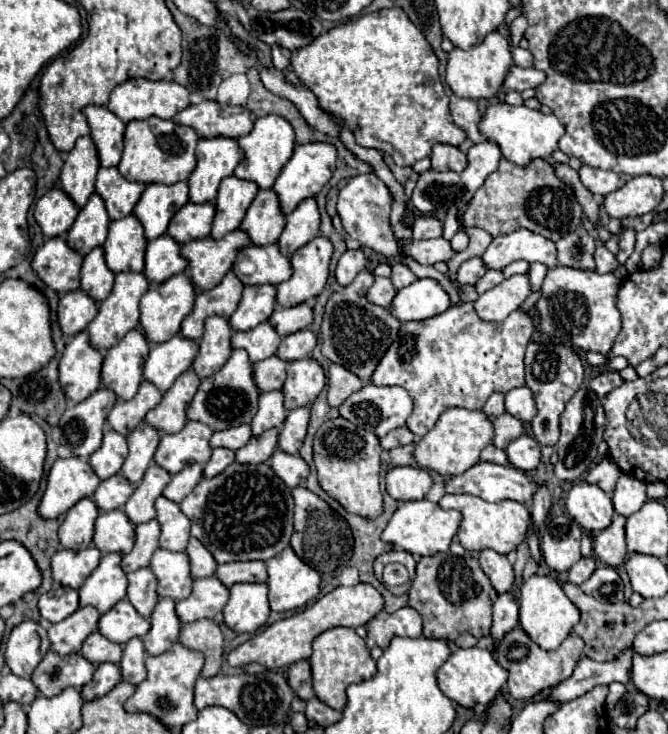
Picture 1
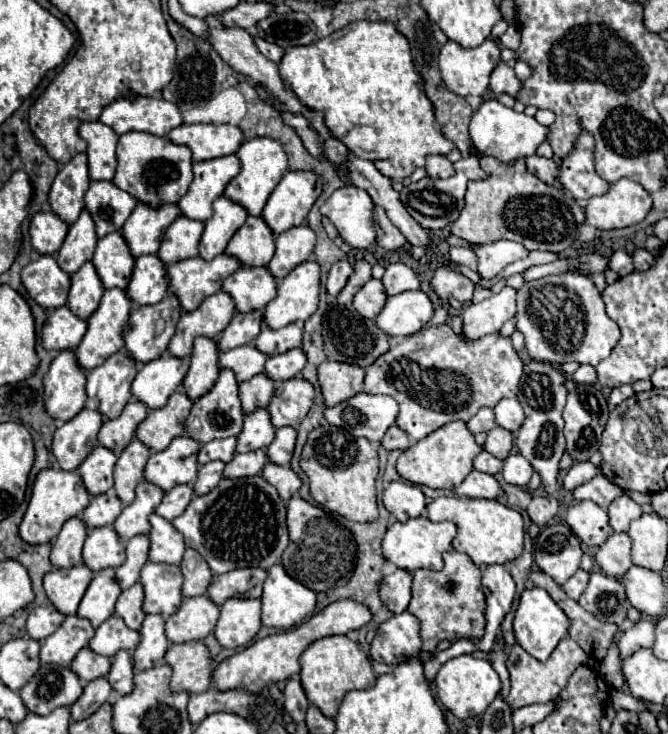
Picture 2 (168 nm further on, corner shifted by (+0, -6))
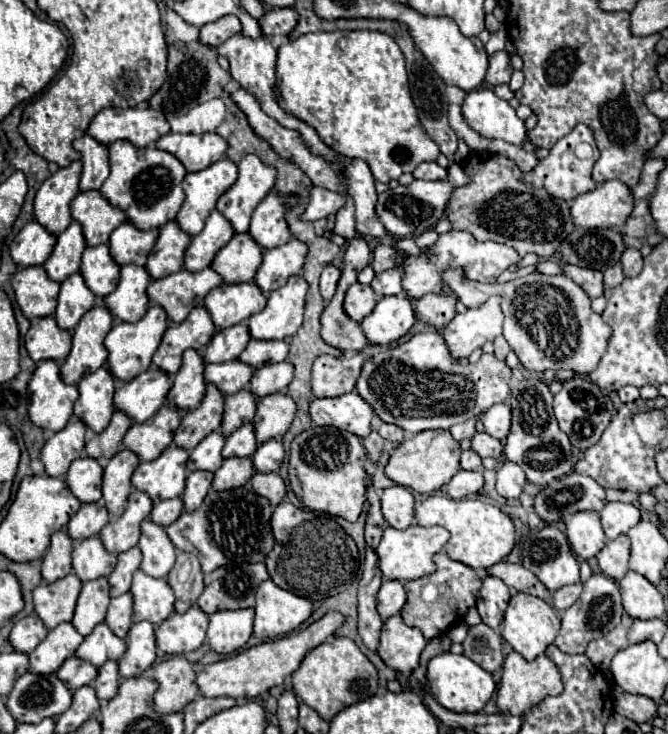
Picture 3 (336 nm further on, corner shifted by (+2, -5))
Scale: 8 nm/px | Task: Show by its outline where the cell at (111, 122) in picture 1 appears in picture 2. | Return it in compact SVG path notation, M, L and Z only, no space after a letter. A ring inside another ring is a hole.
M84 122L78 134L88 144L86 156L90 180L112 180L116 172L116 132L102 122Z

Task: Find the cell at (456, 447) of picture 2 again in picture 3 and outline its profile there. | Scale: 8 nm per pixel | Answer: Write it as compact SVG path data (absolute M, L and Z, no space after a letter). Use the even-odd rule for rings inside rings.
M436 429L436 431L422 431L406 441L402 441L396 451L390 455L386 465L386 475L404 487L410 487L418 493L432 493L444 487L462 467L460 467L460 443L450 435L450 431Z

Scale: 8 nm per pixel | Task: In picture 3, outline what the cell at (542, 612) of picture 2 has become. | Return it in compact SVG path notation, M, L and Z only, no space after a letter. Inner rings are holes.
M516 593L510 603L508 609L504 613L504 627L502 627L502 637L506 639L506 643L518 651L526 661L534 661L540 653L546 651L548 645L552 645L554 637L558 635L560 629L560 617L556 613L554 607L550 607L544 599L528 595L528 593Z

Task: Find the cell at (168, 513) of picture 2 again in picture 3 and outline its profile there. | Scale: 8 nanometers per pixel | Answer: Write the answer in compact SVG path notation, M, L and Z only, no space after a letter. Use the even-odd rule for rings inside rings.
M176 497L176 499L164 499L164 501L160 501L160 503L154 505L154 509L150 513L150 519L154 523L166 527L166 525L174 523L174 519L178 519L178 515L182 513L182 509L184 509L184 503L182 503L180 497Z

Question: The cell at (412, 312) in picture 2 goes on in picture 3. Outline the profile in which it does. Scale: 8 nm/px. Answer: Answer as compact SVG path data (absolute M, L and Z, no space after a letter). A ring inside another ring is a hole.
M404 293L382 297L376 303L374 311L360 321L368 341L376 345L388 345L390 341L400 339L412 329L414 323L416 313L410 299Z

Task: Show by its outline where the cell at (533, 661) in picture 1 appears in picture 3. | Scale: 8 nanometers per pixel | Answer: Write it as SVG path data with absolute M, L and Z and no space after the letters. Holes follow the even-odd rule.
M512 651L502 665L502 679L500 679L500 689L498 689L498 709L502 713L512 713L512 715L524 715L530 707L538 705L546 695L560 695L564 691L562 675L556 667L556 663L546 657L538 655L534 661L526 661L520 653Z

